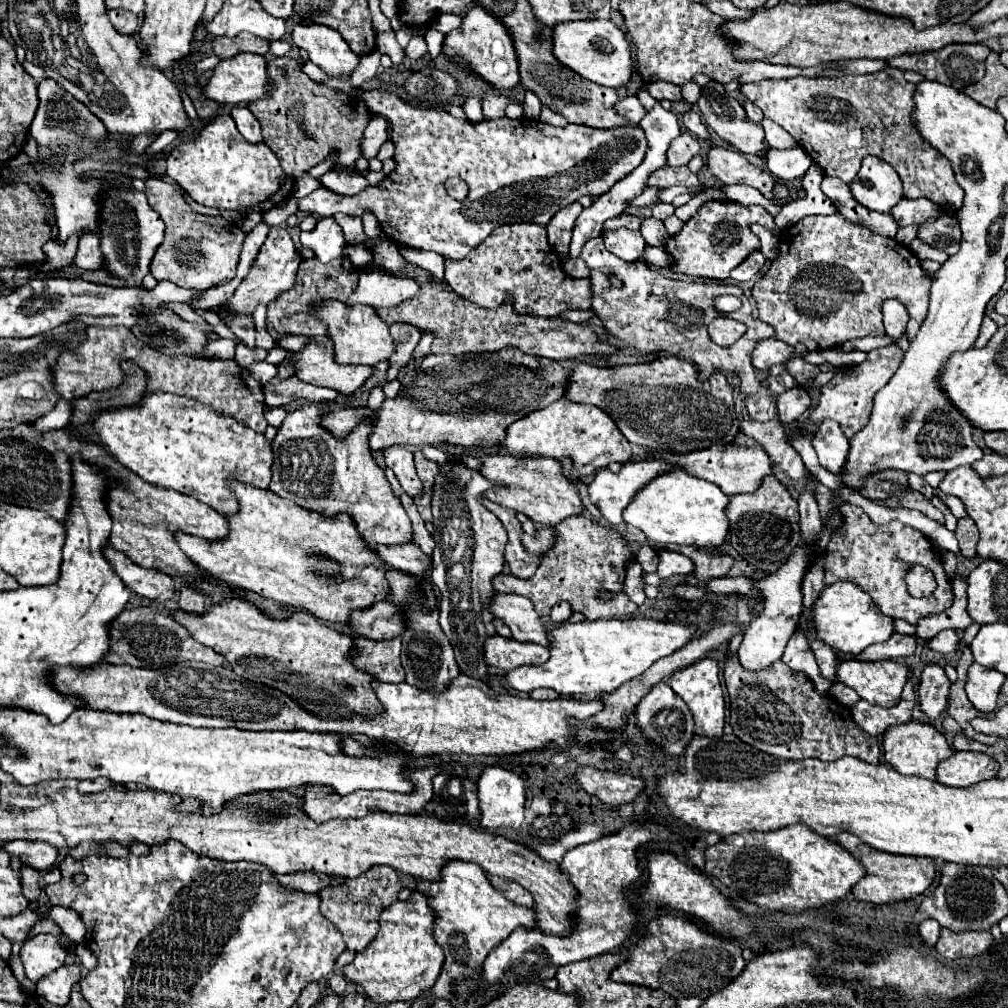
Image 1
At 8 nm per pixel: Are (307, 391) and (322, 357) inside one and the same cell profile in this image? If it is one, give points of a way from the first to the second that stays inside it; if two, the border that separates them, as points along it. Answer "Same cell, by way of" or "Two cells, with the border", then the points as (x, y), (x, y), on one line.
Two cells, with the border (295, 375), (299, 380), (307, 384), (331, 388), (340, 392), (343, 396), (351, 397)

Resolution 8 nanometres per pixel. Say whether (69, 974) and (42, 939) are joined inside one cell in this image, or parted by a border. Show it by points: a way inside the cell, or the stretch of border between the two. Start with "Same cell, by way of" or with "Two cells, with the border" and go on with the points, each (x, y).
Two cells, with the border (36, 983), (39, 980), (45, 978), (45, 976), (49, 976), (49, 974), (52, 974), (55, 970), (61, 968), (61, 966), (64, 966), (68, 961)

